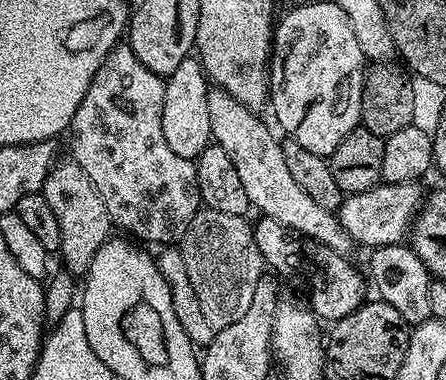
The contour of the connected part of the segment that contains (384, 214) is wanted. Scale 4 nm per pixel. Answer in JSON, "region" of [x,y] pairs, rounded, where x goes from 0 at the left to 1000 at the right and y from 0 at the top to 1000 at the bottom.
{"region":[[[937,482],[861,484],[816,505],[791,505],[771,513],[769,539],[756,553],[760,592],[798,645],[816,642],[823,658],[839,658],[865,642],[906,639],[917,603],[953,526],[953,505],[939,497]]]}

